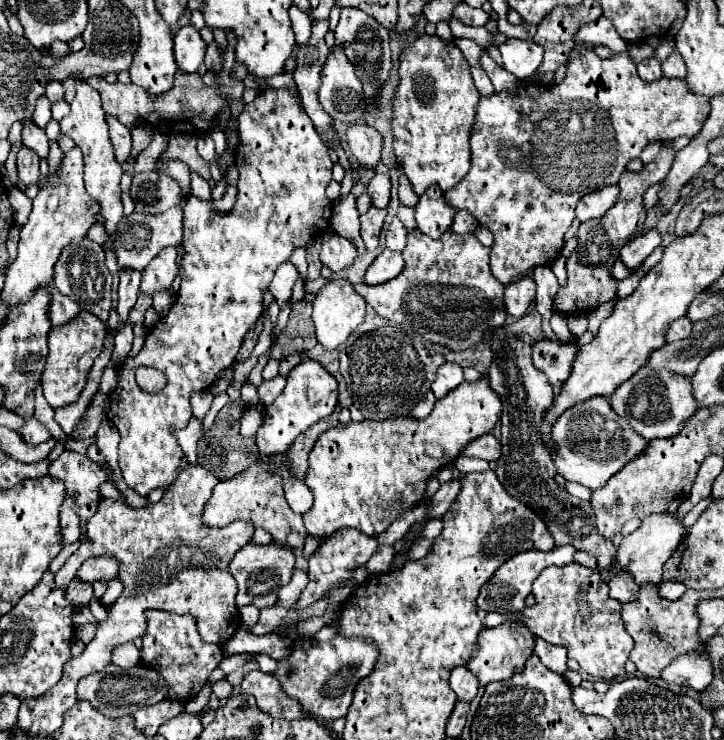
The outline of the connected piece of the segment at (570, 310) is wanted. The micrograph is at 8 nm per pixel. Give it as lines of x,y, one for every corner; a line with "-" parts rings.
662,142
662,150
660,154
650,162
644,164
644,168
640,172
624,172
618,186
620,186
620,194
616,204
602,216
602,218
594,218
588,222
580,224
578,230
578,248
572,252
572,256
566,260
566,270
568,270
568,284
566,288
560,288
556,300
554,300
554,310
568,316
568,314
576,314
576,312
588,312
604,302
610,302
616,298
616,282
610,278
610,268
612,264
618,260
618,250
632,238
632,234
636,234
644,220
646,220
646,212
642,208
642,194
652,186
658,184
670,170
672,162
674,162
674,148
672,142

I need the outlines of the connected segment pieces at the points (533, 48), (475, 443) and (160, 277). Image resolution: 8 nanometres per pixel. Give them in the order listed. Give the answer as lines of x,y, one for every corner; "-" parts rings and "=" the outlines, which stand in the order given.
510,38
500,46
504,68
516,78
532,76
542,64
544,48
532,40
514,40
=
484,434
476,440
472,440
462,452
460,456
468,456
468,458
482,458
482,460
498,460
500,458
500,442
492,438
492,434
=
176,248
162,250
162,254
158,254
158,258
154,258
154,262
150,262
150,266
146,266
146,270
142,272
140,290
150,294
158,290
168,290
178,276
176,256

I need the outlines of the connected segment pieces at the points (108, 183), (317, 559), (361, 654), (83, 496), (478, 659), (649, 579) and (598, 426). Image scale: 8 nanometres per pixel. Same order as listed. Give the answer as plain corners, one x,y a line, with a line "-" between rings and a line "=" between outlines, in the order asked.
76,74
74,80
76,80
76,96
70,104
70,114
60,120
60,126
62,126
62,132
68,134
84,154
86,190
102,206
100,214
106,218
104,226
106,226
106,232
110,232
110,238
108,238
106,244
110,246
110,242
114,238
114,228
122,218
122,202
120,202
122,168
116,162
114,152
112,152
112,142
110,142
110,136
108,136
108,124
106,124
106,116
104,116
104,110
102,110
102,104
100,104
100,94
92,86
88,86
82,76
=
342,528
338,532
334,532
332,536
324,538
322,544
318,546
318,550
308,558
308,586
302,592
300,600
296,602
296,606
310,606
318,600
322,600
328,590
334,584
348,584
354,580
354,570
366,566
366,562
370,560
370,556
376,552
378,542
376,538
366,538
366,534
358,532
358,530
350,530
350,528
=
336,636
330,642
298,638
294,642
290,658
278,660
278,670
274,676
282,682
282,688
288,696
298,698
310,714
322,718
324,722
330,722
338,716
346,716
354,696
354,688
374,670
378,656
378,646
370,638
=
64,450
50,464
48,474
54,474
66,484
66,492
72,494
78,506
84,506
92,500
100,500
98,488
110,480
110,474
100,464
72,450
=
506,622
496,628
482,630
478,634
478,650
472,652
470,662
468,662
468,670
478,676
482,686
486,686
488,682
512,678
514,674
522,672
524,662
530,658
530,654
534,654
534,640
536,640
536,636
526,626
518,626
514,622
512,624
=
656,514
656,516
644,518
642,526
636,532
622,538
622,544
618,546
614,556
614,566
610,570
600,570
600,582
608,582
618,572
628,572
632,574
638,586
660,586
662,566
674,554
680,540
682,540
682,522
676,522
674,516
662,518
660,514
=
592,398
592,402
582,402
566,410
566,414
562,414
562,418
558,418
554,424
552,438
558,444
554,454
558,474
562,474
566,480
584,484
590,490
602,488
616,472
620,472
648,448
648,440
642,438
626,422
626,418
618,416
606,398

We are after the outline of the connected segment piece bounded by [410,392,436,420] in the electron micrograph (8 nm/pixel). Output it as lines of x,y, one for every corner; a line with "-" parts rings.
430,392
422,402
418,402
418,406
414,406
414,410
410,410
410,418
416,418
416,420
426,418
426,416
432,412
434,402
436,402
436,398
434,398
434,394

